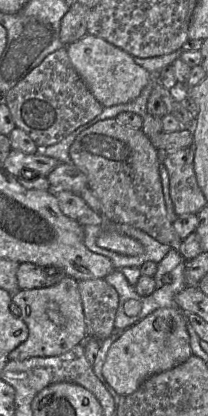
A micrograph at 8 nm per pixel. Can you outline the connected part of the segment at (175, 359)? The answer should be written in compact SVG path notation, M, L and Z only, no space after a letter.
M178 307L160 308L127 328L110 346L102 374L119 395L127 396L149 377L186 362L191 355L186 315Z

